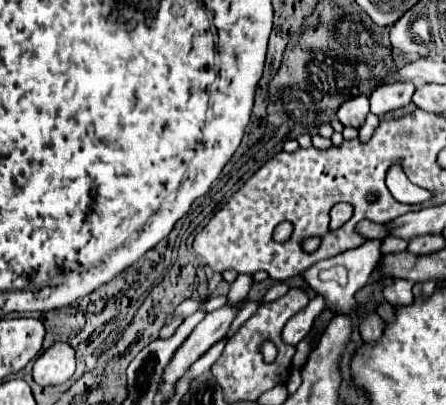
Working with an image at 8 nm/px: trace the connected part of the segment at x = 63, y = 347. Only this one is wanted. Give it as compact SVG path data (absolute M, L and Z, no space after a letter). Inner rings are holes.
M54 343L34 363L34 381L38 385L60 385L74 375L74 349L68 343Z

